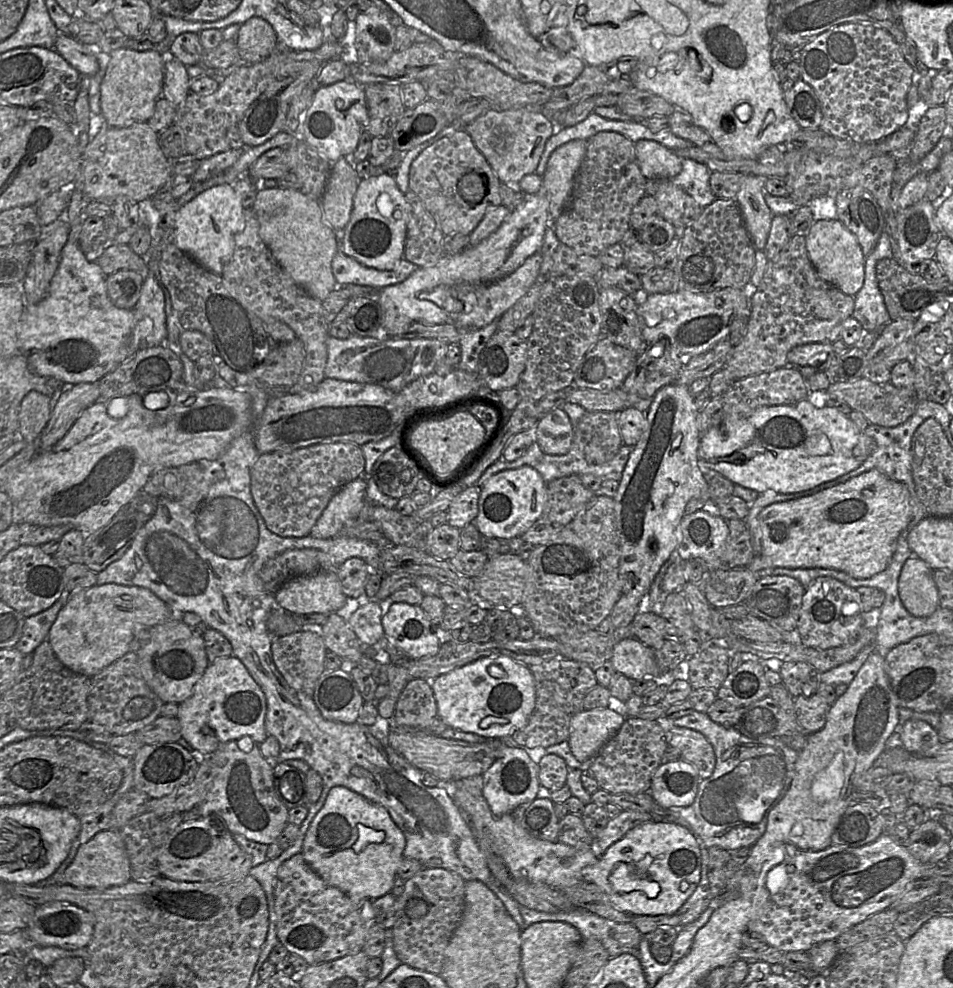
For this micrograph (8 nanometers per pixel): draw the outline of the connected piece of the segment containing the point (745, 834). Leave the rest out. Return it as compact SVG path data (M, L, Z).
M688 709L688 712L688 715L674 719L663 715L663 723L666 726L685 727L702 733L714 749L716 764L711 776L700 780L694 802L688 807L671 808L669 811L686 820L690 830L706 848L717 846L727 851L751 848L766 830L769 811L790 787L799 752L786 746L781 738L753 740L742 735L735 727L725 728L715 723L707 713L693 709Z

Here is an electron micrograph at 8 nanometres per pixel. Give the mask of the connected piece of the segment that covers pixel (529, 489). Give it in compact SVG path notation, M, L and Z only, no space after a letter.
M529 465L506 469L492 475L482 486L478 500L478 514L474 524L487 537L497 539L521 536L541 516L547 501L547 483Z

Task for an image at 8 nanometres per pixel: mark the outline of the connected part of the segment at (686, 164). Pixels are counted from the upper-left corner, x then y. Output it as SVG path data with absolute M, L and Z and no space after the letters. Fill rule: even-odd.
M684 158L680 173L672 181L692 196L701 208L705 208L716 199L709 183L711 172L707 165Z

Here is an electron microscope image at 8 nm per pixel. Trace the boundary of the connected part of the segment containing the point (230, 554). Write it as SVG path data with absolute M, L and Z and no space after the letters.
M253 428L233 440L216 460L199 462L202 463L201 480L193 490L177 501L158 498L155 514L140 529L129 549L120 559L97 573L97 585L114 583L149 589L168 606L173 606L182 613L198 614L208 628L219 631L230 642L232 655L243 663L265 695L267 704L265 729L268 735L278 740L280 746L279 755L274 764L285 762L287 759L300 759L322 778L321 795L318 801L308 808L307 816L299 826L297 838L301 834L306 834L311 821L324 805L329 790L335 786L347 787L387 810L405 836L404 858L418 860L423 868L447 869L458 874L465 881L477 880L486 884L502 901L522 933L527 926L520 914L519 904L495 881L470 824L443 785L425 786L422 783L423 772L400 756L388 744L388 734L380 732L374 725L366 726L359 722L345 724L325 719L315 705L312 695L290 687L277 670L272 660L271 635L266 627L267 616L275 606L274 595L264 589L259 577L259 571L268 560L285 550L313 548L328 554L331 558L331 566L337 570L347 559L359 557L368 564L372 572L383 573L380 548L376 542L345 535L328 539L318 539L310 535L300 538L281 537L269 531L253 502L250 491L251 468L259 455L255 446Z

